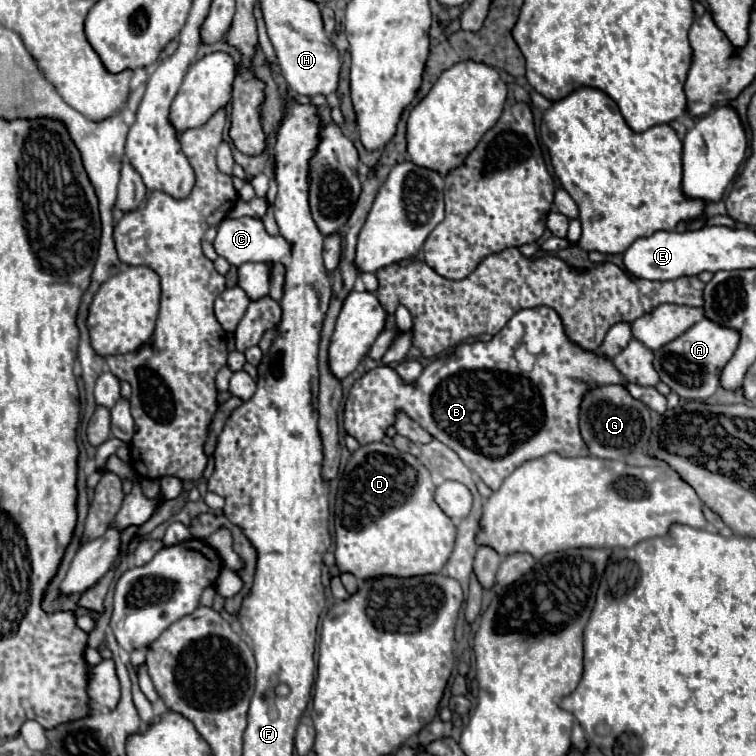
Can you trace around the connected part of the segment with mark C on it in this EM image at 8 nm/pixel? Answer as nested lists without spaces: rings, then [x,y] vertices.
[[[241,217],[241,219],[223,219],[215,237],[215,251],[219,257],[227,259],[231,265],[239,267],[247,261],[263,261],[263,263],[283,263],[291,257],[291,245],[285,237],[269,235],[263,227],[263,221]]]

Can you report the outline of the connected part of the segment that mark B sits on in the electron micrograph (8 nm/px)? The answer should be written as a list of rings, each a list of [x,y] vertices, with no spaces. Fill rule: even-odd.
[[[533,307],[517,311],[491,341],[461,343],[453,353],[433,359],[415,383],[403,381],[389,365],[367,371],[353,383],[347,395],[343,427],[359,445],[367,445],[383,441],[387,429],[395,425],[397,415],[405,413],[453,449],[489,489],[497,491],[503,479],[529,459],[551,451],[561,457],[589,455],[579,433],[579,409],[585,393],[595,385],[623,385],[633,399],[645,403],[649,409],[657,413],[665,413],[667,409],[665,397],[655,387],[623,381],[611,359],[575,345],[567,337],[555,309]],[[521,343],[527,345],[529,353],[537,355],[533,371],[525,371],[525,377],[515,359],[515,349]]]

